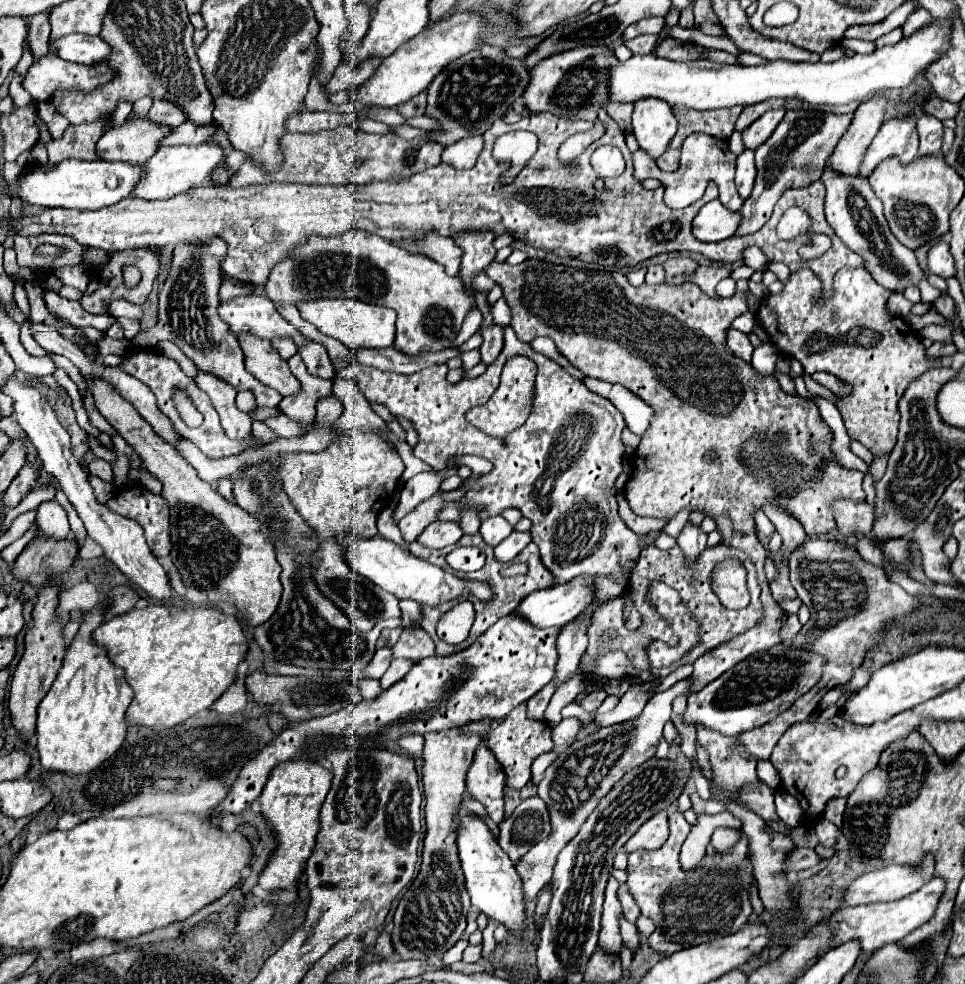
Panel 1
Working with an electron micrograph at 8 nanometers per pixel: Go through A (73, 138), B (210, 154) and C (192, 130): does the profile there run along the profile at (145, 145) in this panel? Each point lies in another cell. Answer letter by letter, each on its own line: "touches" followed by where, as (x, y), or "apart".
A: touches (96, 146)
B: touches (149, 157)
C: touches (167, 136)

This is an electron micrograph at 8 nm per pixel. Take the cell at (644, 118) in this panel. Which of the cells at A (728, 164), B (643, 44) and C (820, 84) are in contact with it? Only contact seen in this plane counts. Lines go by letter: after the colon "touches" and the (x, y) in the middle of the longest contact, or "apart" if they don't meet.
A: touches (647, 154)
B: apart
C: touches (655, 98)

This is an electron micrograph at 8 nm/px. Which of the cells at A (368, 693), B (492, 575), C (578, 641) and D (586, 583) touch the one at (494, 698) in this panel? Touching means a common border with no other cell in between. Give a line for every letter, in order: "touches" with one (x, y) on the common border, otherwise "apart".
A: touches (375, 697)
B: touches (469, 645)
C: touches (557, 652)
D: touches (533, 623)

